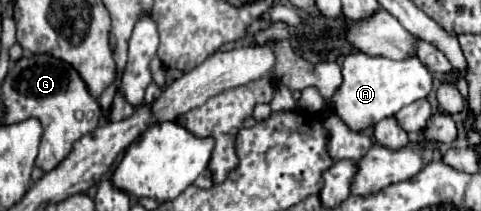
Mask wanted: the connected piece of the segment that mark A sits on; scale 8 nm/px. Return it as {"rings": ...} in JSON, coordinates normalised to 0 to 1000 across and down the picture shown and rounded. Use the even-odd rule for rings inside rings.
{"rings":[[[732,246],[711,294],[711,370],[715,389],[707,398],[707,427],[699,427],[699,464],[690,464],[690,512],[719,597],[748,626],[819,550],[832,512],[886,464],[898,427],[898,351],[877,313],[869,265],[848,284],[811,284]]]}

